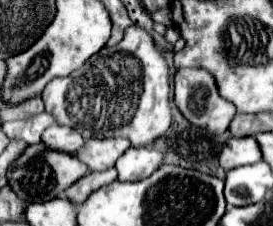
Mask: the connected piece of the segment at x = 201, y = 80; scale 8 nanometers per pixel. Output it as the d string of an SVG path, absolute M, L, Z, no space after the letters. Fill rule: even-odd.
M182 67L176 71L174 81L176 81L174 103L182 111L182 115L186 119L190 119L190 123L194 123L196 127L208 129L210 133L224 133L230 127L230 123L236 115L236 107L230 101L226 101L224 97L220 97L216 79L210 71L206 71L202 67Z

